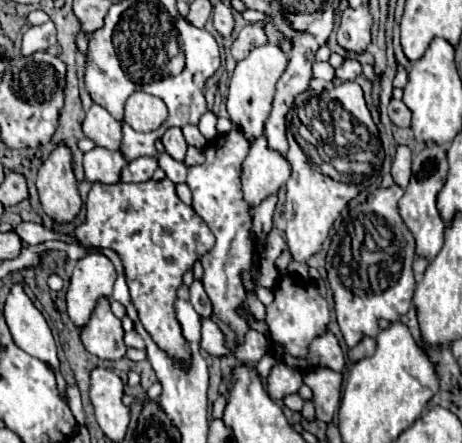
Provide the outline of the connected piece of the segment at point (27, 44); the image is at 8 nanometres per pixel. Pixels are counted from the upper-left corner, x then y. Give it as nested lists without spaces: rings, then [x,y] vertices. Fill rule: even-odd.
[[[46,22],[40,26],[32,26],[24,32],[20,52],[24,56],[30,56],[38,50],[48,50],[48,48],[56,46],[56,42],[58,42],[56,40],[56,26],[54,26],[54,22]]]

